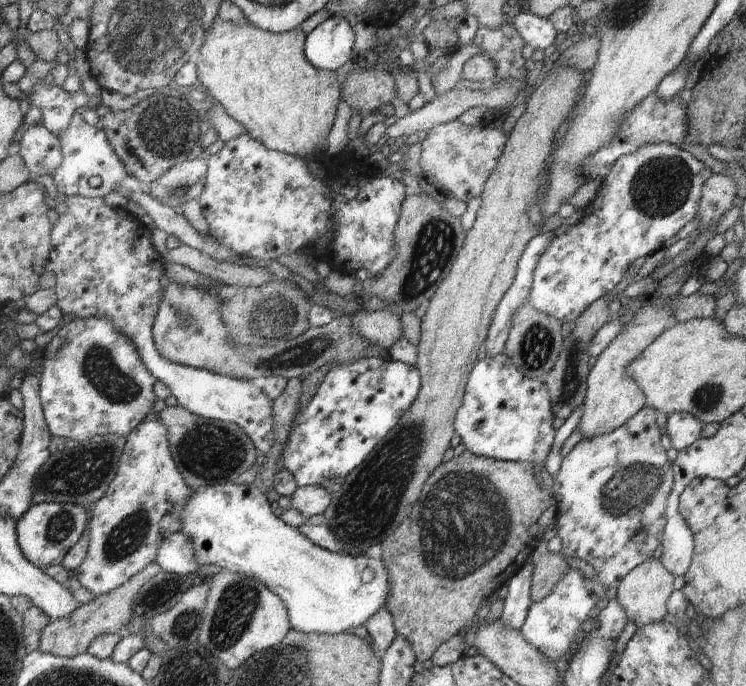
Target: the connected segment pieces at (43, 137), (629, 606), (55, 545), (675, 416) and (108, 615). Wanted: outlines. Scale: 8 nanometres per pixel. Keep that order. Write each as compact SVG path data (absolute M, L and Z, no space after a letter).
M30 126L22 134L19 155L26 163L32 176L42 176L53 172L62 164L60 139L46 127Z
M649 558L635 566L621 581L617 588L617 601L624 608L629 620L637 627L668 619L666 603L672 594L675 576L660 562L659 558Z
M38 503L32 505L15 522L17 541L24 556L39 569L60 565L69 548L72 548L87 530L90 511L74 503Z
M676 411L667 416L665 425L672 447L681 451L702 436L703 422L700 422L692 414L684 411Z
M152 561L144 570L135 574L128 582L120 585L117 589L105 595L100 595L96 600L81 604L68 616L51 620L41 632L39 649L57 657L72 658L86 653L90 643L97 636L106 633L118 633L120 636L125 636L127 632L125 626L133 615L134 597L143 584L148 583L155 574L162 570L163 568L156 561Z

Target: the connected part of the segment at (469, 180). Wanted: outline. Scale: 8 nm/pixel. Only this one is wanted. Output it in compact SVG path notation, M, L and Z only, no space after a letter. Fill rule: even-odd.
M458 119L436 125L428 130L425 140L421 142L419 165L425 175L437 180L448 198L454 197L468 202L476 196L482 196L488 176L498 166L507 138L502 126L466 126Z

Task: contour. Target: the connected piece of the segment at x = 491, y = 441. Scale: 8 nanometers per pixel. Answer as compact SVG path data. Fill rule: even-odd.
M508 355L477 360L465 388L462 404L456 413L453 427L461 438L466 450L472 454L486 458L505 461L526 461L534 466L546 460L552 444L554 444L555 429L552 422L555 414L552 412L550 395L546 385L538 379L524 376Z

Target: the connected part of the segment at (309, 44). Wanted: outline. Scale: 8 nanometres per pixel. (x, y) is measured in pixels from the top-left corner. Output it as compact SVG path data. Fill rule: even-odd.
M330 18L305 36L304 52L308 62L323 71L336 71L355 57L353 27L344 18Z

